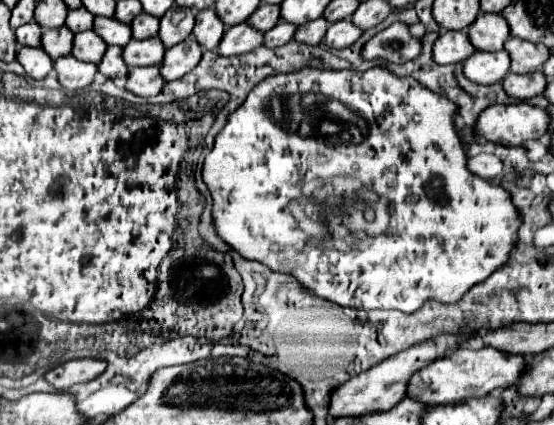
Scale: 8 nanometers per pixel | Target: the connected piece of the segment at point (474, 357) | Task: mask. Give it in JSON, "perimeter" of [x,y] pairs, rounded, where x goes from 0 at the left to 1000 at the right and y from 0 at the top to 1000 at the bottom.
{"perimeter":[[[870,816],[866,826],[823,821],[805,840],[791,840],[776,859],[755,868],[733,911],[733,934],[758,944],[765,953],[791,953],[791,948],[823,948],[848,934],[874,934],[888,915],[903,911],[913,915],[935,896],[942,868],[949,868],[949,849],[942,835],[917,835],[903,831],[888,816]]]}

